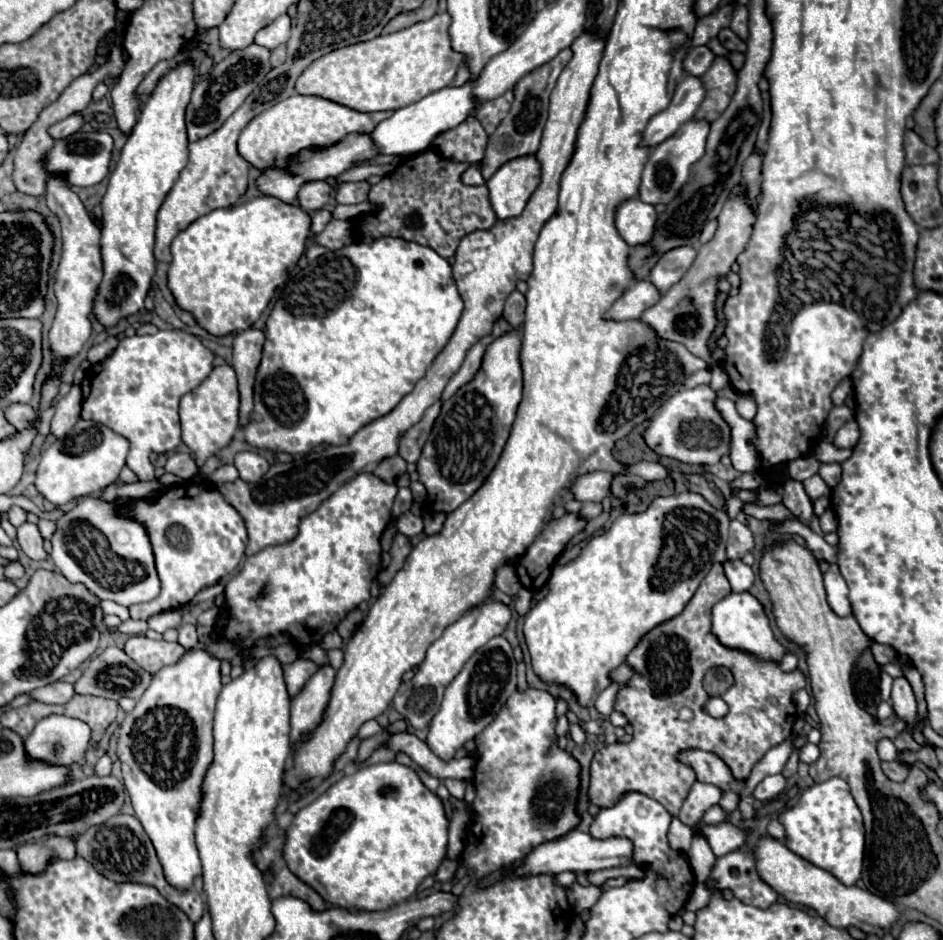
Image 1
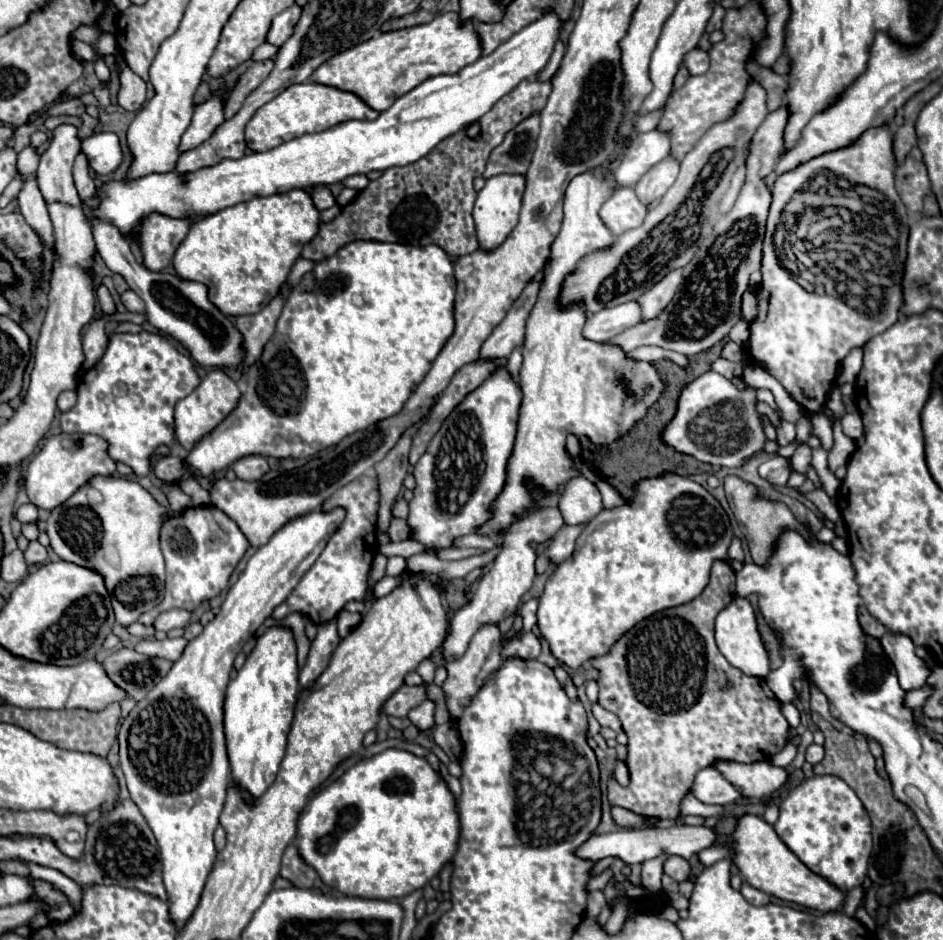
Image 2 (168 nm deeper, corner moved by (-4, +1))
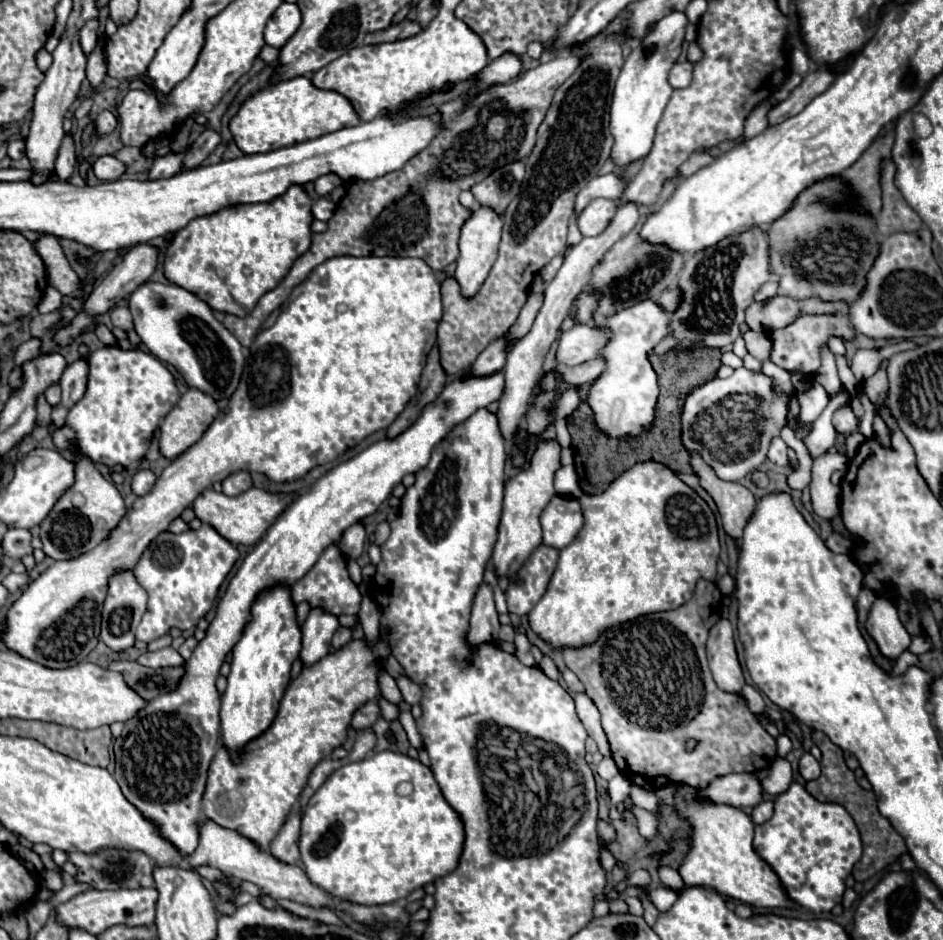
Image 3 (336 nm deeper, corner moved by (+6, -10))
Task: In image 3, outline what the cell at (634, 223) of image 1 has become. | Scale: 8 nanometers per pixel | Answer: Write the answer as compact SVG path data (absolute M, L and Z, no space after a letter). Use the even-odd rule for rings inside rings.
M594 199L578 219L578 227L584 237L596 237L600 235L608 223L612 221L614 213L618 211L618 203L612 199Z

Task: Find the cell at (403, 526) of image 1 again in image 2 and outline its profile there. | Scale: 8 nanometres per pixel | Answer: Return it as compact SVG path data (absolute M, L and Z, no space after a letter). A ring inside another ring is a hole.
M390 520L390 526L388 526L388 536L390 536L390 542L402 542L408 538L408 524L406 520Z

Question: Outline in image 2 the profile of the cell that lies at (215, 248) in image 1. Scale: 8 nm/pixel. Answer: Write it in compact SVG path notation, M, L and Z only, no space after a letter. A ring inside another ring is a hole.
M306 190L256 196L216 214L196 218L174 254L176 274L210 288L210 302L226 316L260 312L286 282L306 242L320 226L320 212Z

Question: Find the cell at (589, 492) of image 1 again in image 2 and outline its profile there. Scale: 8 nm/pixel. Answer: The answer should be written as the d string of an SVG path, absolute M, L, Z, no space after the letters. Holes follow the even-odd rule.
M576 476L566 482L558 508L564 516L564 524L576 526L592 520L602 510L602 496L588 478Z

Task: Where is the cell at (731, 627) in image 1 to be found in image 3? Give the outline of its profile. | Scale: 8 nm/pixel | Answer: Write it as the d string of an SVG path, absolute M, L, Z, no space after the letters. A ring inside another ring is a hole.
M720 619L712 629L708 637L708 663L714 675L714 681L722 691L740 693L746 685L744 673L738 661L736 643L734 643L734 629L728 619Z

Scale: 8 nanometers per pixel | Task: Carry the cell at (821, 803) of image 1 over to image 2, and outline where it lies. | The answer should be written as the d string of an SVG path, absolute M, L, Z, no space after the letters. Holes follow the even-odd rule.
M814 776L802 780L782 800L774 830L802 864L838 890L848 892L864 882L872 852L870 818L856 792L842 778Z

